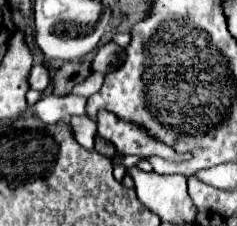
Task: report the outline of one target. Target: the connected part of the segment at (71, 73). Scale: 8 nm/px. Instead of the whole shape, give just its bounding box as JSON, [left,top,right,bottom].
[52,60,92,96]

